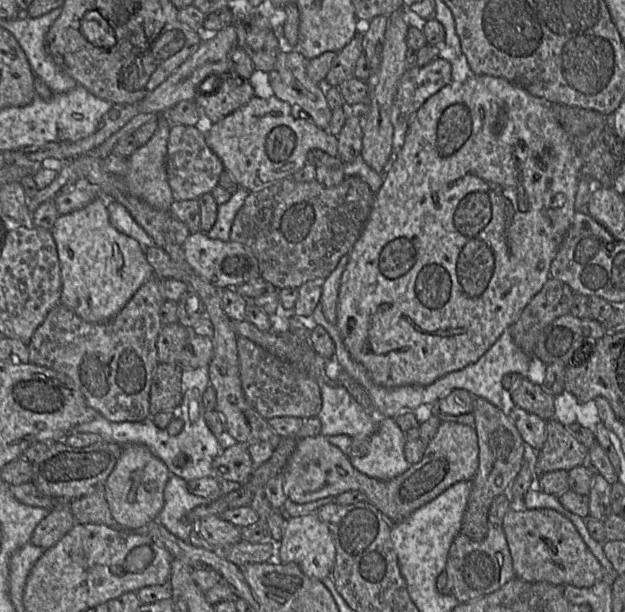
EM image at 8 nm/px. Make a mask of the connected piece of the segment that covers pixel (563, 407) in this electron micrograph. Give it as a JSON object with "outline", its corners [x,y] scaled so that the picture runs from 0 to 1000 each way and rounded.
{"outline":[[[901,637],[886,652],[886,685],[902,696],[925,691],[944,701],[952,711],[952,699],[963,690],[952,655],[928,657],[912,641]]]}

